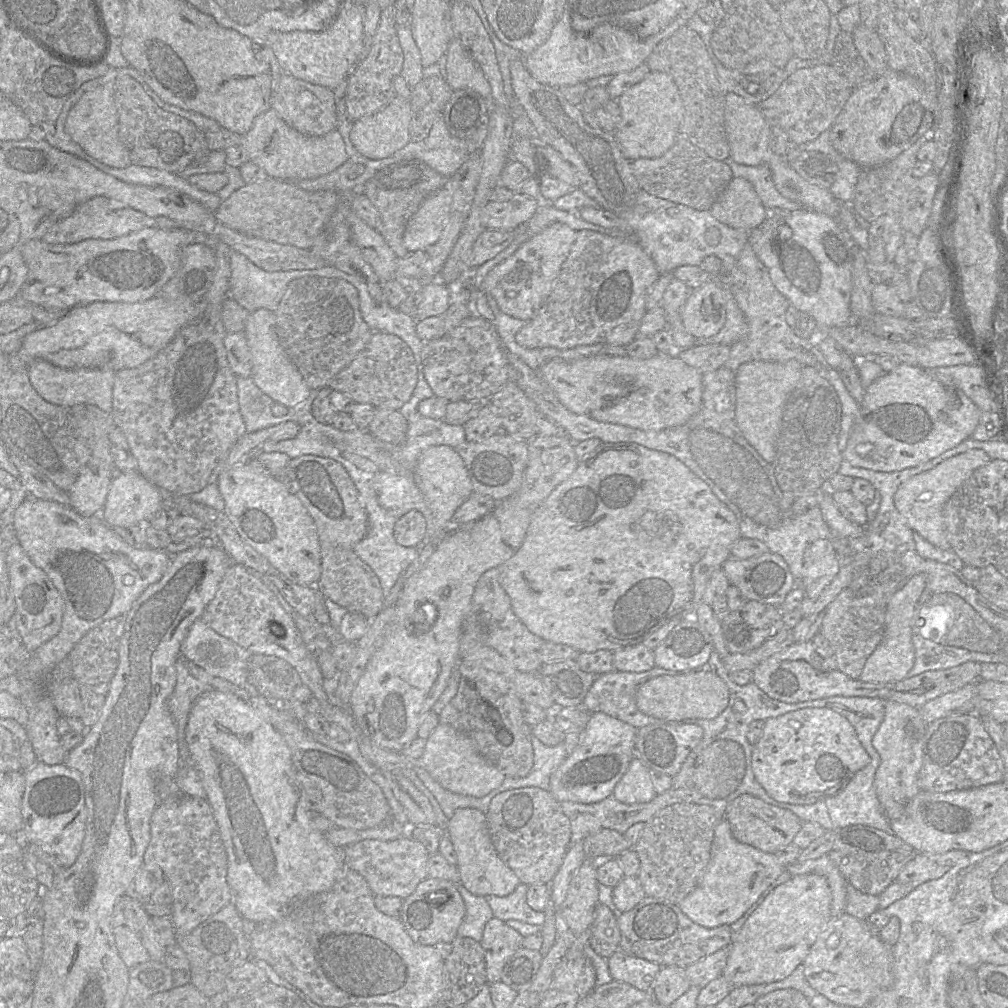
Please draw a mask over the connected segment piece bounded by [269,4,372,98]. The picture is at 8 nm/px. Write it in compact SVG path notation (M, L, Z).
M353 4L325 29L321 31L294 30L273 33L269 37L269 46L273 49L282 68L294 77L321 85L333 90L337 97L343 98L349 77L370 51L372 37L366 36L364 4Z

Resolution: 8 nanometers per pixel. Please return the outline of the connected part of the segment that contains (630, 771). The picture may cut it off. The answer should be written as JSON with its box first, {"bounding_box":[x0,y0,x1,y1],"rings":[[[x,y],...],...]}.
{"bounding_box":[612,757,656,804],"rings":[[[637,757],[633,758],[612,793],[618,801],[625,804],[646,803],[656,794],[650,779],[650,770]]]}

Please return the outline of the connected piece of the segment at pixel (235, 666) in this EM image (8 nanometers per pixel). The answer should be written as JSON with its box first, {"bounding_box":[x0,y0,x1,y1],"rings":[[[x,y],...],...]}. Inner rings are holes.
{"bounding_box":[181,617,258,693],"rings":[[[201,617],[193,622],[182,642],[181,655],[187,661],[200,666],[212,676],[223,678],[251,693],[258,693],[247,681],[248,660],[252,653],[214,631]]]}

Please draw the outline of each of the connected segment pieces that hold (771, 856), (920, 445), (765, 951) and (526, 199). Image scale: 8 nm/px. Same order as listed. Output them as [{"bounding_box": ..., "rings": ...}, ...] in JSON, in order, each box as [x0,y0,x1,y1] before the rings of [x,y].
[{"bounding_box":[679,819,785,928],"rings":[[[722,819],[715,827],[708,867],[697,887],[679,904],[681,911],[693,922],[706,928],[731,925],[737,921],[760,895],[785,870],[774,853],[763,852],[751,845],[737,841],[732,835],[729,822]]]},{"bounding_box":[842,363,981,472],"rings":[[[899,363],[865,388],[859,403],[859,416],[842,458],[854,467],[879,472],[914,467],[970,438],[981,412],[944,374],[931,368]]]},{"bounding_box":[722,874,831,987],"rings":[[[801,874],[775,887],[733,935],[722,976],[732,987],[768,984],[788,977],[803,963],[818,935],[831,918],[831,891],[826,878],[819,874]]]},{"bounding_box":[484,193,538,230],"rings":[[[513,193],[511,198],[503,201],[489,200],[484,209],[484,223],[490,229],[514,230],[527,222],[538,206],[536,198],[522,193]]]}]

